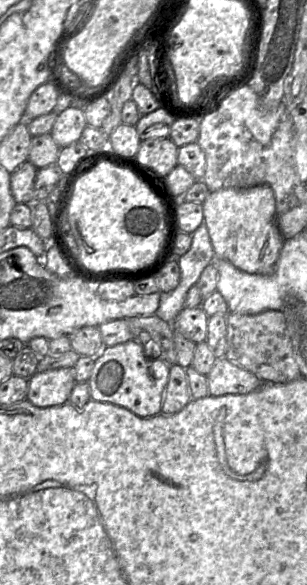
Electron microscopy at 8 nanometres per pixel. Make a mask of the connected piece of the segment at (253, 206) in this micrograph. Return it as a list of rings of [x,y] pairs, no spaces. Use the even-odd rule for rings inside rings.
[[[269,185],[209,192],[202,205],[216,258],[227,260],[249,274],[272,275],[275,272],[285,239],[276,222],[275,195]]]

